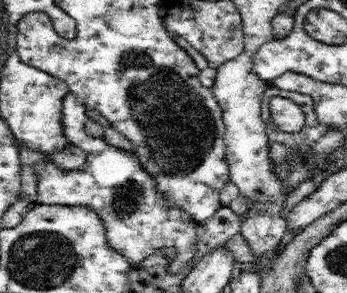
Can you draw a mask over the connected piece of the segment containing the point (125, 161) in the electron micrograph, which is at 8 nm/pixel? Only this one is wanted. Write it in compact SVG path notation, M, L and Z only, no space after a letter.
M72 92L64 96L62 108L62 125L67 141L86 152L86 161L80 169L66 170L58 164L54 164L52 159L40 160L35 166L35 174L38 181L37 198L41 204L60 206L86 206L96 210L100 216L104 228L106 228L106 241L114 251L126 256L130 265L144 261L150 257L160 247L175 247L176 251L176 269L172 273L186 270L186 265L194 253L196 253L196 225L197 221L190 214L171 207L161 196L158 190L158 184L151 175L142 169L140 160L135 152L129 152L119 147L113 147L108 144L103 137L93 137L86 134L84 130L84 120L87 118L87 108L83 103L77 101Z

